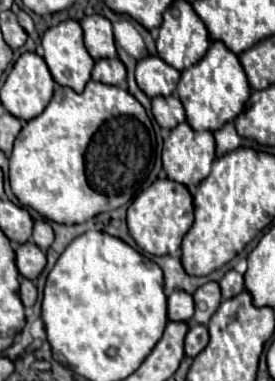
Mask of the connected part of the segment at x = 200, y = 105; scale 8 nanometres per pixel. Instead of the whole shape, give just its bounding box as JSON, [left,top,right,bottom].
[176,42,252,132]

